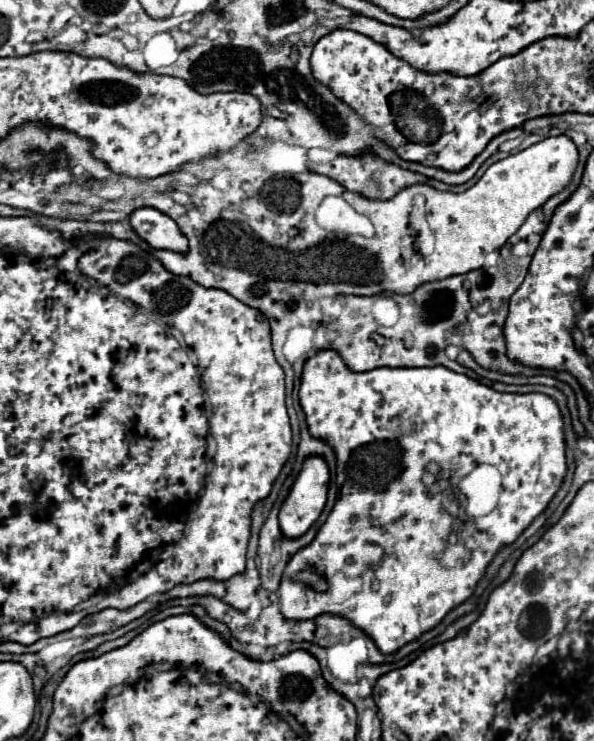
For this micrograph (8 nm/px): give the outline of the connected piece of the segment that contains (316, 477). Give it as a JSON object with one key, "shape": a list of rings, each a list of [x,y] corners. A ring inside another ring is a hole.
{"shape":[[[307,458],[281,506],[279,528],[285,538],[303,536],[319,518],[327,502],[329,470],[323,458]]]}

